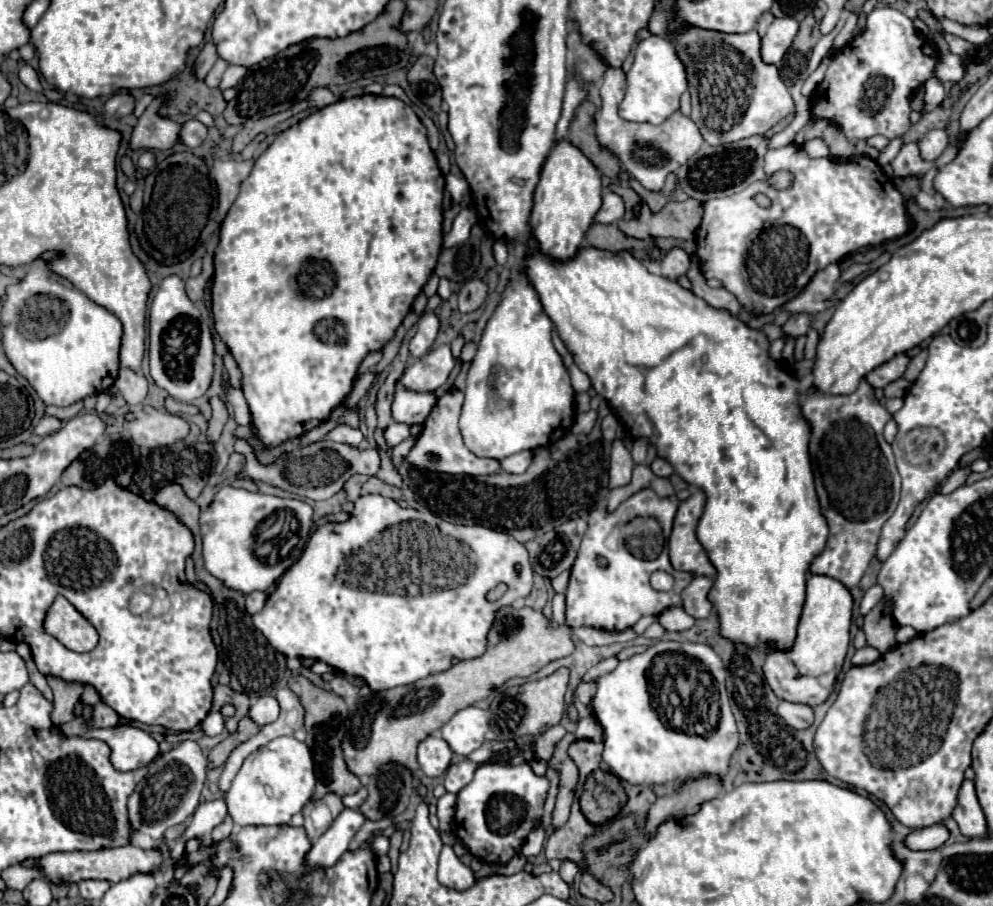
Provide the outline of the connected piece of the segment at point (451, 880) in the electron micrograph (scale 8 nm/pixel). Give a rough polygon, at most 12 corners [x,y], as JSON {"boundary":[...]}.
{"boundary":[[450,845],[438,861],[438,881],[450,889],[470,889],[472,869]]}

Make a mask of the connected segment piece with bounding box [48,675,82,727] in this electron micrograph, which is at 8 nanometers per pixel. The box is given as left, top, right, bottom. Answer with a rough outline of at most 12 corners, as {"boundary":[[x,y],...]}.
{"boundary":[[48,675],[54,691],[52,723],[72,719],[72,709],[82,693],[80,683]]}

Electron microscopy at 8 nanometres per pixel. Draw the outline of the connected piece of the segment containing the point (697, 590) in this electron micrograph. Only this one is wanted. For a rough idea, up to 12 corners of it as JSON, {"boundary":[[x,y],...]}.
{"boundary":[[694,577],[682,593],[684,611],[704,619],[714,611],[714,579]]}

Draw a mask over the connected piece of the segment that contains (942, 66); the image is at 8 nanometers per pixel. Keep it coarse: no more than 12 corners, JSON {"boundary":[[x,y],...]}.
{"boundary":[[952,53],[940,55],[932,77],[960,81],[964,59]]}

